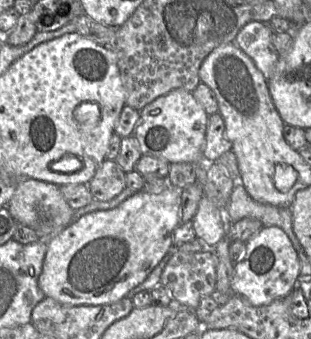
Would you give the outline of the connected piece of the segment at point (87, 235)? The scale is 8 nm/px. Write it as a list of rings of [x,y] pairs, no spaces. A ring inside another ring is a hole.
[[[167,187],[160,193],[136,192],[113,209],[95,210],[76,217],[47,242],[38,286],[45,297],[65,305],[114,303],[141,284],[173,247],[173,233],[179,223],[180,191]]]

